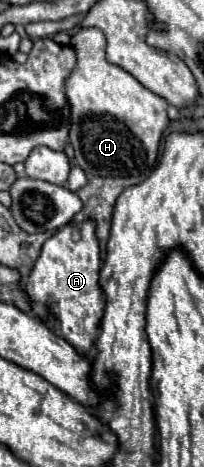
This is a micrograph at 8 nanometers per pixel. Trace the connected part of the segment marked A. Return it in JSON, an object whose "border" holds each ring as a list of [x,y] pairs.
{"border":[[[84,219],[82,223],[68,223],[60,227],[44,245],[40,251],[38,261],[34,263],[34,269],[26,281],[26,293],[32,297],[32,309],[38,317],[46,317],[46,311],[52,313],[58,323],[62,337],[74,345],[80,353],[88,353],[88,347],[92,341],[98,337],[98,325],[104,315],[104,291],[100,287],[100,247],[98,247],[98,237],[96,237],[96,221],[94,219]]]}

